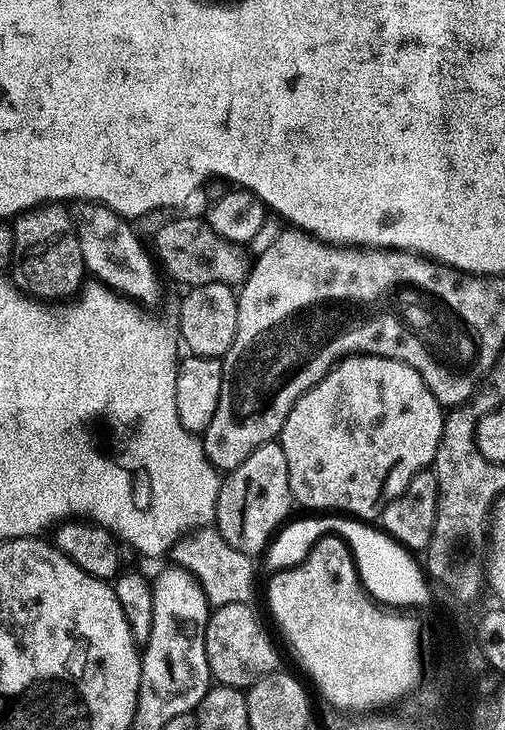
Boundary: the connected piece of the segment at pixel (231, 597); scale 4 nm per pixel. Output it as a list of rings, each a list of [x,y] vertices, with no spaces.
[[[215,527],[199,528],[188,533],[175,544],[168,556],[173,565],[191,572],[211,607],[248,604],[251,601],[254,590],[253,559],[230,546]]]

